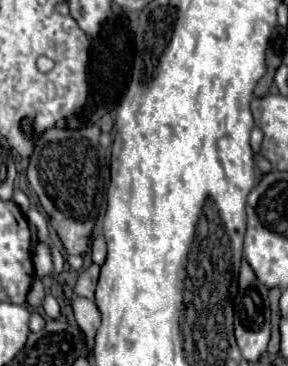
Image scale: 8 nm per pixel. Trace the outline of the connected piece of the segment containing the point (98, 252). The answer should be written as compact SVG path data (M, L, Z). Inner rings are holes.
M95 238L95 240L93 240L93 262L101 266L101 264L105 262L105 256L107 256L105 240L103 240L103 238Z

